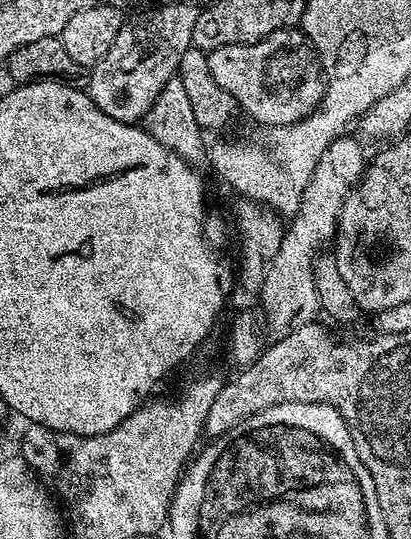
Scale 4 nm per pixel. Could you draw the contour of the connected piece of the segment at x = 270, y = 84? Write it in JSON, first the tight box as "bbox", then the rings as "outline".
{"bbox":[207,28,324,126],"outline":[[[299,28],[270,32],[270,36],[254,44],[230,44],[217,50],[207,51],[207,55],[210,76],[214,76],[218,88],[230,92],[237,107],[243,113],[245,110],[260,126],[294,124],[315,112],[320,101],[324,99],[324,71],[320,68],[320,55],[304,35],[304,31]]]}

